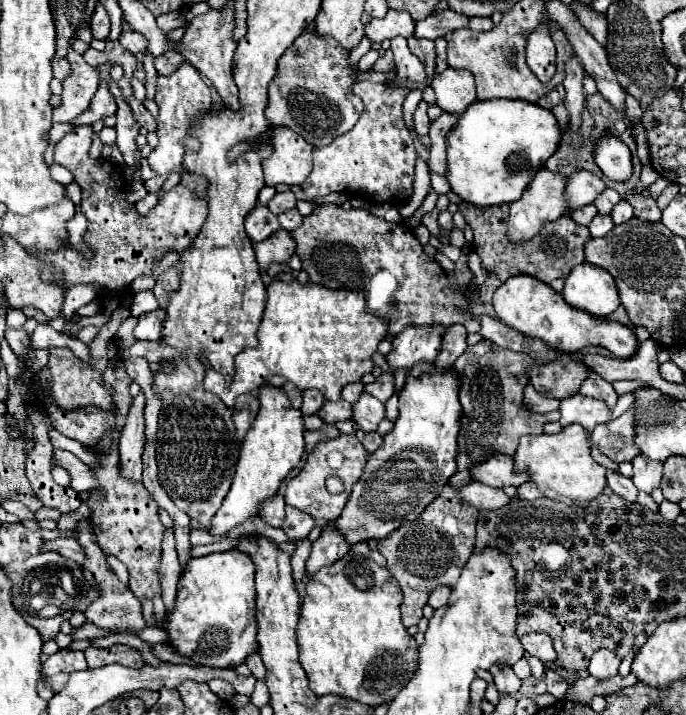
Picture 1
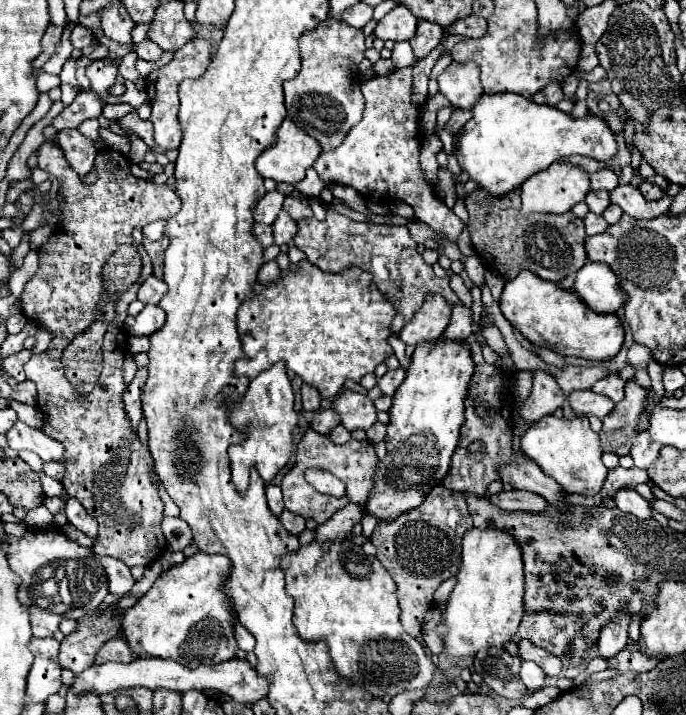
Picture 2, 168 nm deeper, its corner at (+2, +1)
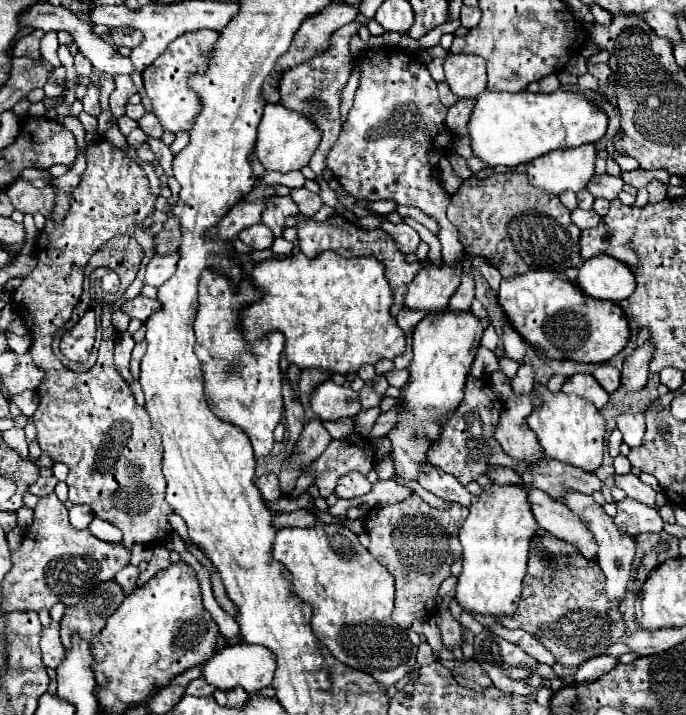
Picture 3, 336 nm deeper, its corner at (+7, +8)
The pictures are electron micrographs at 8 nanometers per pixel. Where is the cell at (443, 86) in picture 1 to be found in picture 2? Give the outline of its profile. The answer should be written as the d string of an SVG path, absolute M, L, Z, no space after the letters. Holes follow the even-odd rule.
M450 63L438 77L440 93L456 109L472 109L482 95L480 71L476 63Z

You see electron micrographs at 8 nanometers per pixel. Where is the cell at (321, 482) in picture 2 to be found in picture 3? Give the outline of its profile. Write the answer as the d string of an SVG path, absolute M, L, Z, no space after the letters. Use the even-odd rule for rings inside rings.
M349 472L349 474L341 476L341 480L337 482L337 488L335 488L335 492L341 498L347 498L347 500L351 500L355 496L363 496L369 490L371 490L369 480L365 476L361 476L361 474L357 474L357 472Z

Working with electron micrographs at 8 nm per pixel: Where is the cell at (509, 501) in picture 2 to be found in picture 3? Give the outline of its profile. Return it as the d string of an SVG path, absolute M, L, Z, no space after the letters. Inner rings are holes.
M529 488L529 498L533 516L543 530L577 546L587 560L597 562L597 540L593 540L589 528L581 524L581 520L577 520L577 516L573 516L565 504L549 500L549 496L537 488Z

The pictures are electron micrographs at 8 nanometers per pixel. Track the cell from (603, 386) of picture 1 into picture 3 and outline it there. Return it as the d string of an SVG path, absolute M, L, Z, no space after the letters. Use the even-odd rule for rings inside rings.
M599 364L599 366L595 366L593 376L595 376L595 380L597 380L609 394L615 392L615 390L619 388L619 384L621 384L621 374L619 374L619 370L617 370L615 366L611 366L611 364Z

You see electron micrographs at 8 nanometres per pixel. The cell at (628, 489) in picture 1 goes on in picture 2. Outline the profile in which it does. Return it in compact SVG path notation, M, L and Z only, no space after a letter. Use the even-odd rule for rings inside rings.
M626 487L626 489L618 489L616 495L614 495L614 503L620 511L624 513L632 513L636 515L638 519L648 519L652 517L652 511L650 511L650 503L640 495L636 493L634 489Z

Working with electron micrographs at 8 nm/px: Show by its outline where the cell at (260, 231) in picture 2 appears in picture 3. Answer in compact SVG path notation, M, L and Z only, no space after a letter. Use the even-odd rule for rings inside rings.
M253 224L245 230L241 230L239 240L245 242L251 250L267 250L267 248L271 248L275 236L273 236L273 232L269 232L269 228L265 224Z

